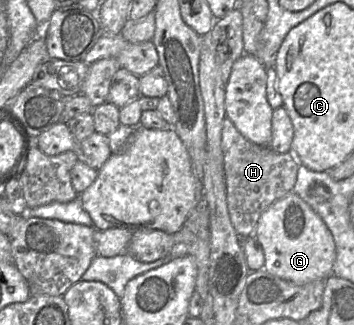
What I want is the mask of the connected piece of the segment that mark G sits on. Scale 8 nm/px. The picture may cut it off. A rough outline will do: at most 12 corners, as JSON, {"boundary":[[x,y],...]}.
{"boundary":[[290,192],[260,216],[264,270],[295,285],[332,275],[322,219]]}

